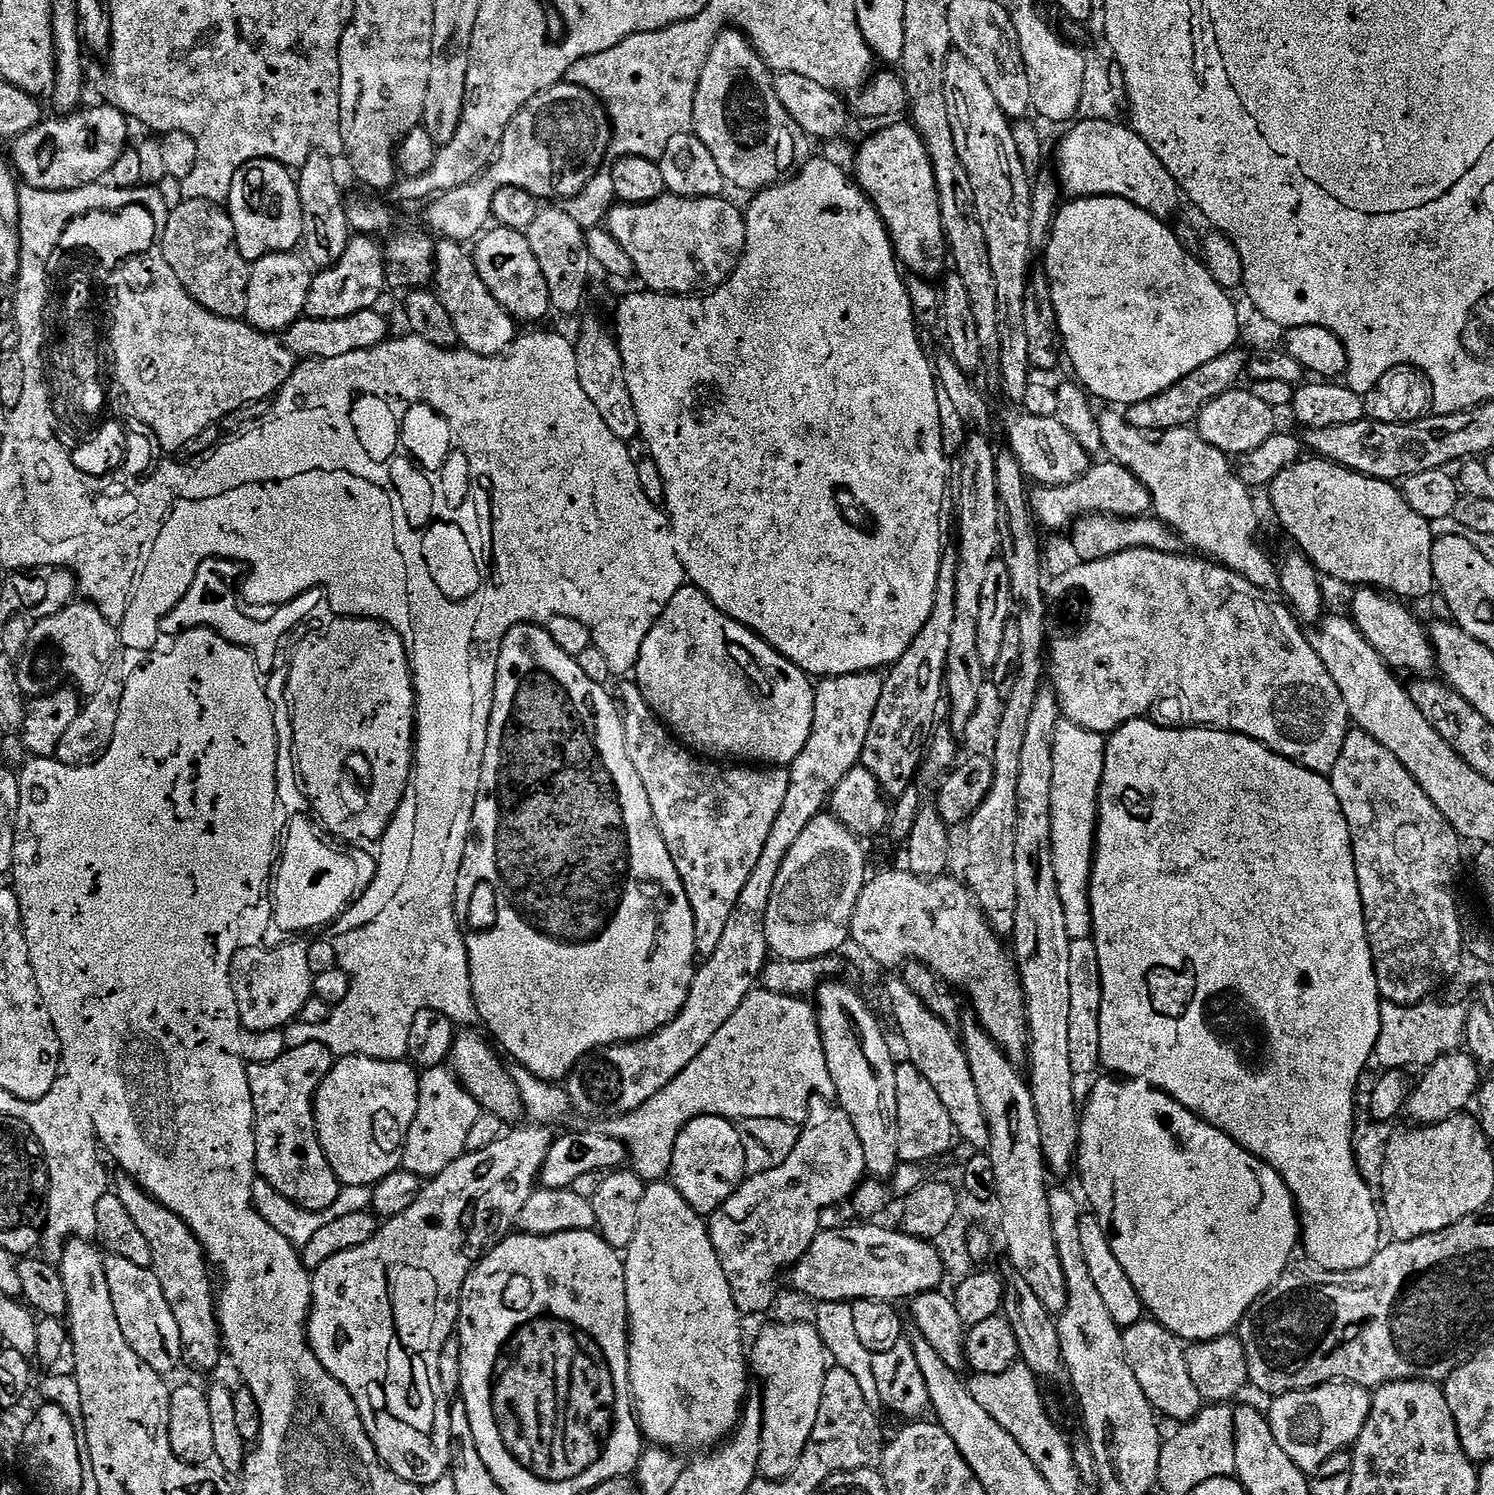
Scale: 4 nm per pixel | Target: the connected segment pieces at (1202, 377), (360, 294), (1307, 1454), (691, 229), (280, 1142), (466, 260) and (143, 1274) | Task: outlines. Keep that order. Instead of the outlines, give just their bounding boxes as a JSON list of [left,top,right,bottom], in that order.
[[1126,350,1246,434],[303,234,386,319],[1266,1382,1372,1474],[606,196,746,296],[248,1041,342,1212],[434,239,518,356],[104,1254,184,1374]]

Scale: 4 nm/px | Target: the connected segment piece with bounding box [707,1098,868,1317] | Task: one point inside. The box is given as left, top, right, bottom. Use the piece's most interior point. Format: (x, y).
(767, 1227)

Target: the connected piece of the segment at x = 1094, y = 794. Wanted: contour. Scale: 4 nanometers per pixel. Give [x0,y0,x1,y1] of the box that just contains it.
[1050,719,1104,941]

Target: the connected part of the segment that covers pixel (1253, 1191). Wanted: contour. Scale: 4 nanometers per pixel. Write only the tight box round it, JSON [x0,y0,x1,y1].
[1078,1079,1302,1342]

